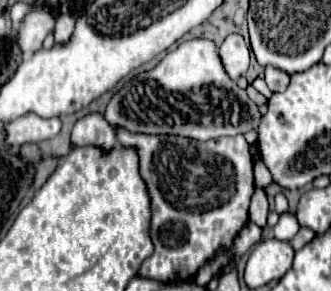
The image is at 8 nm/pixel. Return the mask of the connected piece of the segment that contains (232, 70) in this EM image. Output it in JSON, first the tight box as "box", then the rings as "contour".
{"box":[217,34,249,80],"contour":[[[239,34],[227,36],[217,52],[219,52],[223,68],[231,80],[237,80],[239,76],[243,76],[247,72],[247,68],[249,68],[249,46],[245,44],[243,36],[239,36]]]}

